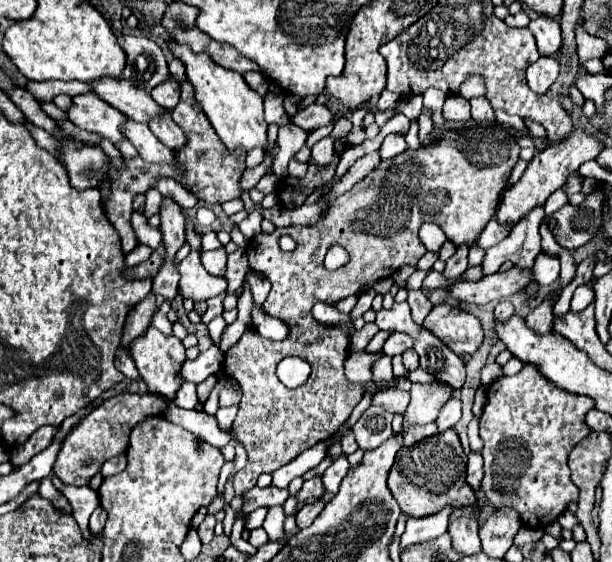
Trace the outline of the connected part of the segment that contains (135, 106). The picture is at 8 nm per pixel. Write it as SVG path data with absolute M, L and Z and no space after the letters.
M101 78L91 84L93 92L103 98L113 108L125 112L125 116L149 124L153 116L161 116L167 110L157 106L157 102L141 88L131 84L129 80L115 80L115 78Z

